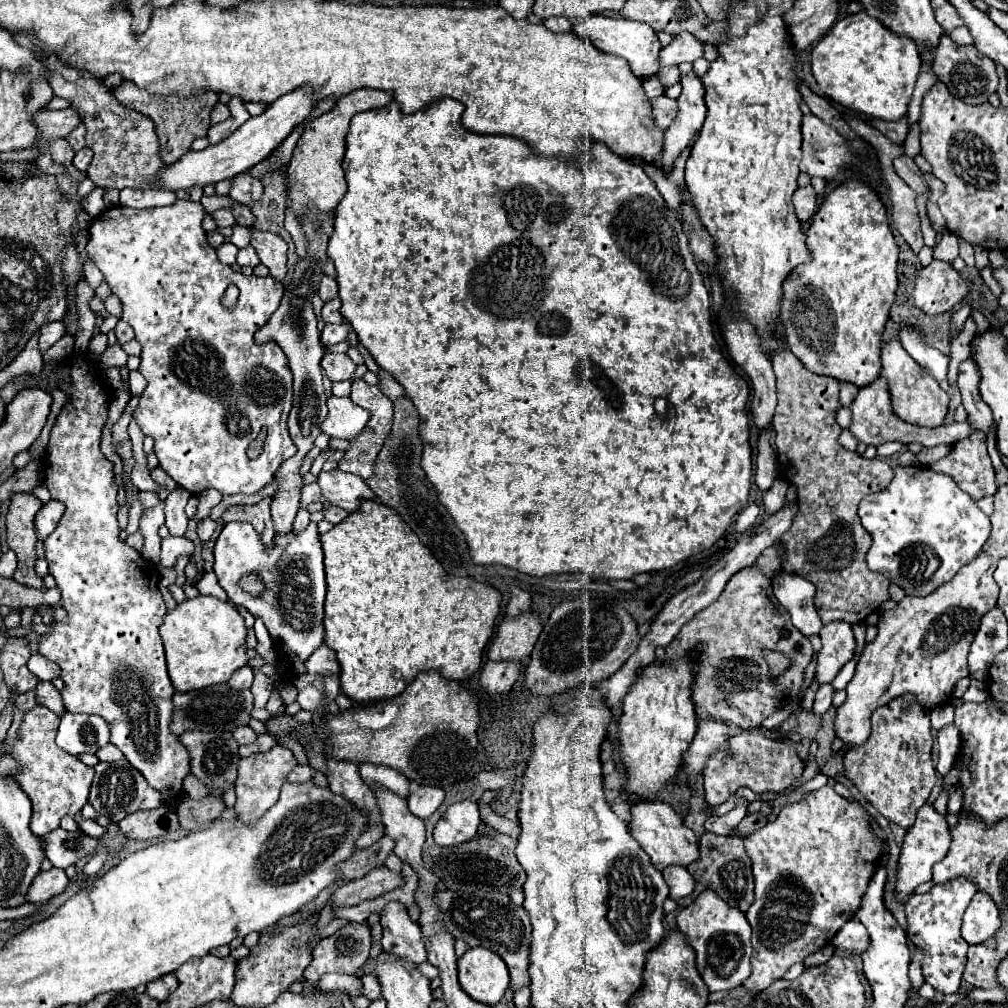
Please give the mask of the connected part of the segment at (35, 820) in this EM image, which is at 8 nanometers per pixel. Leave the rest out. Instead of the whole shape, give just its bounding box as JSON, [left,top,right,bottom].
[9,705,93,837]

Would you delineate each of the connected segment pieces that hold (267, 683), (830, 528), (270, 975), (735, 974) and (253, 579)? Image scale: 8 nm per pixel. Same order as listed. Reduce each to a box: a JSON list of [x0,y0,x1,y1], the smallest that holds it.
[[250,672,274,706],[771,335,893,625],[231,919,349,1007],[677,887,751,991],[241,573,265,595]]

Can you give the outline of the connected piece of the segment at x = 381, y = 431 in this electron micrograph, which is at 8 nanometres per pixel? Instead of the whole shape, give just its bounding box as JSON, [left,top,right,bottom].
[339,379,393,479]

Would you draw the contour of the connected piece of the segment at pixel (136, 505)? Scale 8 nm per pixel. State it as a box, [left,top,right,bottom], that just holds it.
[125,489,143,535]

